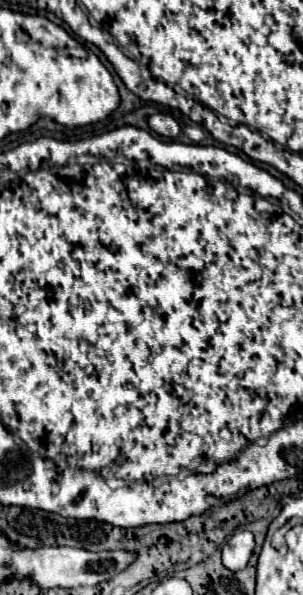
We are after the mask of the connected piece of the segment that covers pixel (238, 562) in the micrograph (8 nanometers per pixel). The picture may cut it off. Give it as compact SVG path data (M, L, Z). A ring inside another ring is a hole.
M237 531L223 544L221 549L223 565L230 571L237 572L249 563L253 553L253 535L249 531Z

